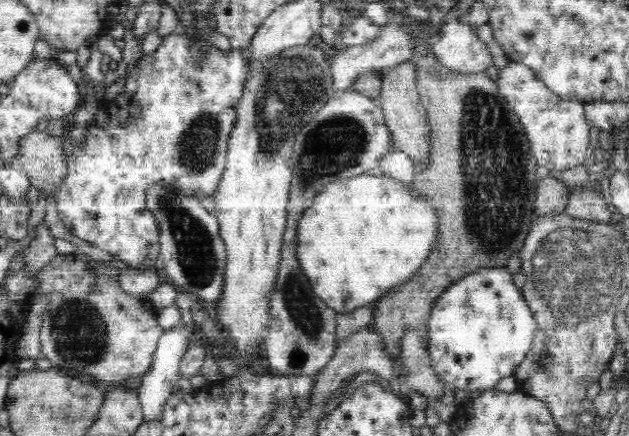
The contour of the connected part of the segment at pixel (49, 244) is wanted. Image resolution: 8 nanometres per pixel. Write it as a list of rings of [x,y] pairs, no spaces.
[[[44,220],[40,224],[36,228],[37,234],[27,248],[26,257],[24,257],[24,268],[30,272],[30,275],[38,274],[58,255],[54,247],[54,237],[50,234]]]

